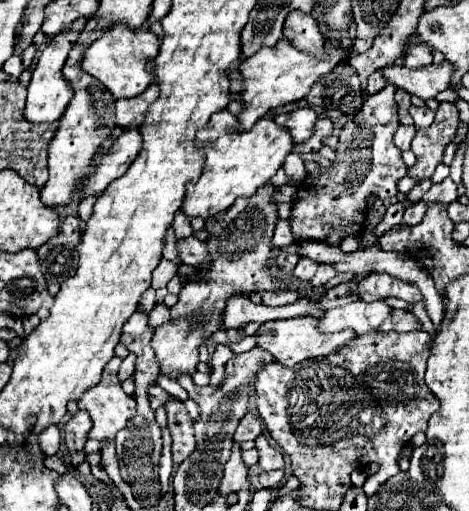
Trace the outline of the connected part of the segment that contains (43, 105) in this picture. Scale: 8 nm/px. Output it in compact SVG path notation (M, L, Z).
M77 20L77 24L73 24L73 32L61 32L61 36L57 36L57 40L51 40L39 56L39 62L35 64L33 70L33 80L27 88L27 106L25 106L25 120L27 122L55 122L61 118L61 112L65 112L69 100L71 100L71 88L67 84L67 80L61 76L61 68L67 60L69 50L73 48L73 44L77 42L79 32L83 30L85 20Z

